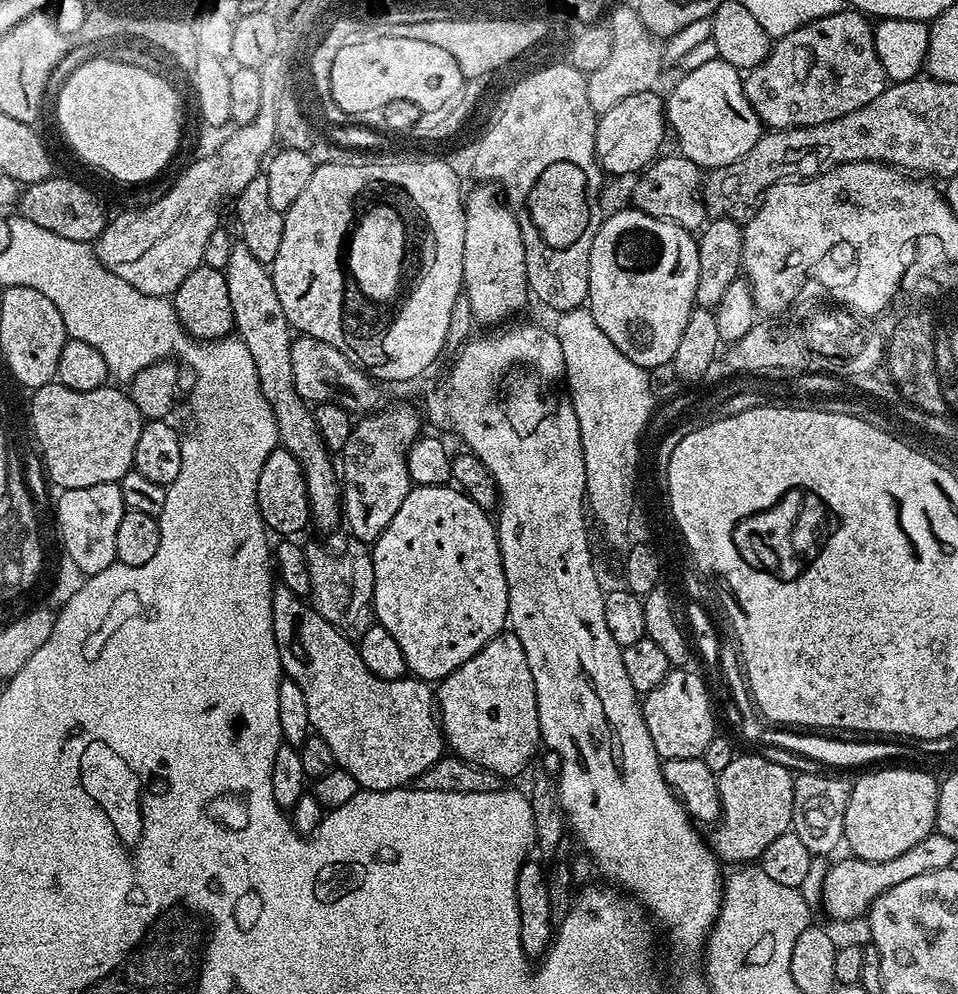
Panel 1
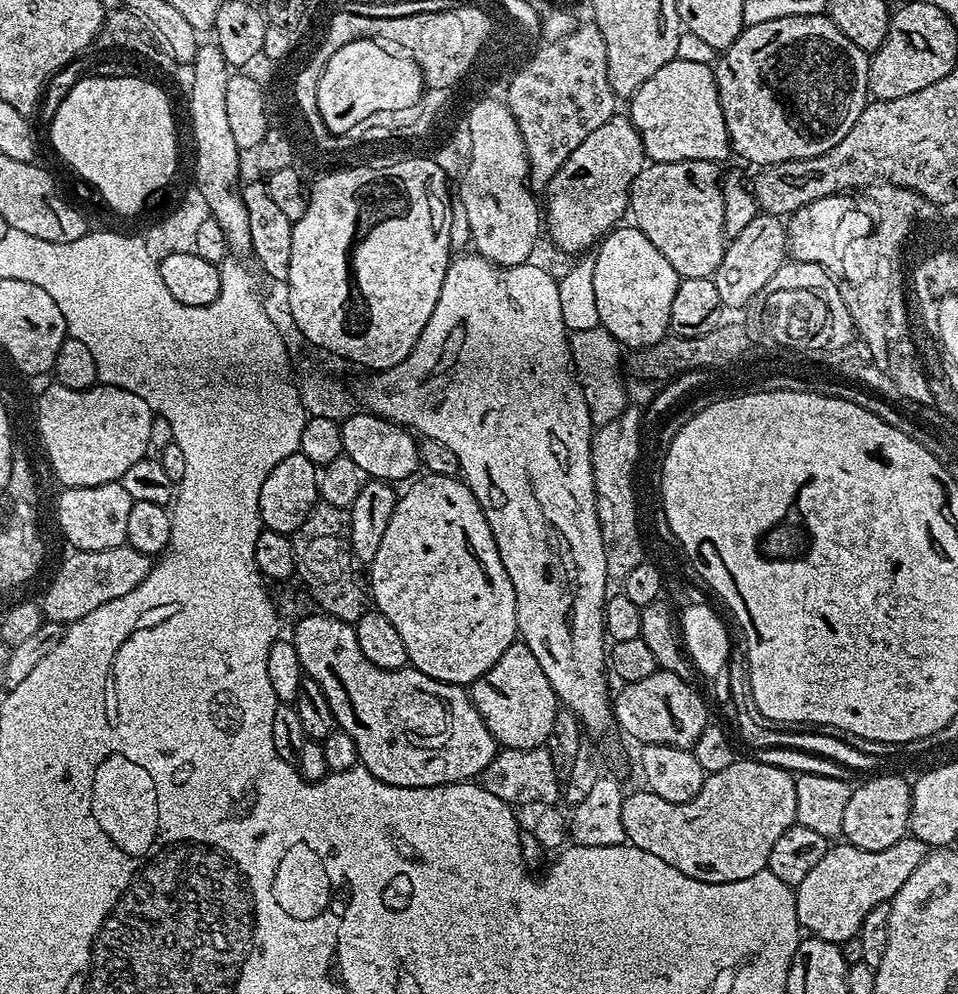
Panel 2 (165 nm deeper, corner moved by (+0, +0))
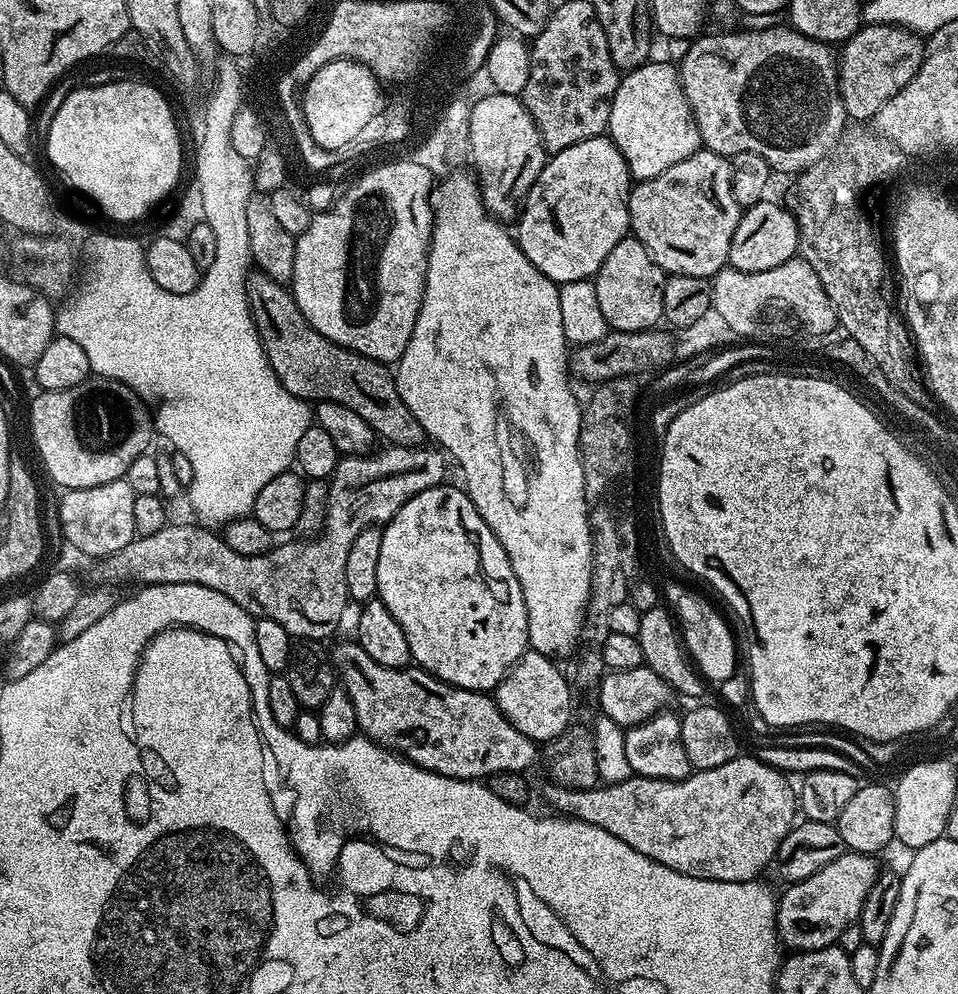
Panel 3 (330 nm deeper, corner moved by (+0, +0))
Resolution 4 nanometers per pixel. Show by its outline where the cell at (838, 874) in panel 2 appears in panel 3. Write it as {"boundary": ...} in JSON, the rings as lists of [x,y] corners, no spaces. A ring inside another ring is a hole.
{"boundary":[[[844,851],[830,866],[822,866],[818,874],[810,874],[810,878],[799,880],[797,884],[788,884],[785,887],[784,897],[779,897],[776,906],[776,934],[779,943],[785,949],[797,952],[813,952],[823,948],[833,947],[839,941],[842,930],[846,926],[857,923],[860,919],[862,902],[866,902],[866,894],[870,892],[870,886],[874,884],[878,875],[878,867],[871,855],[863,852]]]}

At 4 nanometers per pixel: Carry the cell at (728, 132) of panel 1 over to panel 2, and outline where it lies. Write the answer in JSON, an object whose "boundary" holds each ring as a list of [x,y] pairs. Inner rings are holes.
{"boundary":[[[677,58],[666,62],[650,82],[630,97],[632,125],[642,138],[644,155],[657,164],[683,160],[721,162],[730,156],[726,120],[718,102],[716,73],[700,60]]]}

